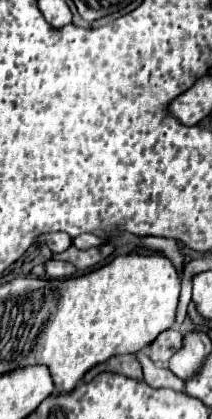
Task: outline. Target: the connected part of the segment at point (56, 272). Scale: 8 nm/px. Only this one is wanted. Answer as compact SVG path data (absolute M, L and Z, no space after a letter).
M47 259L45 263L45 275L49 279L63 279L63 277L71 277L75 275L75 267L67 261L57 261L57 259Z

